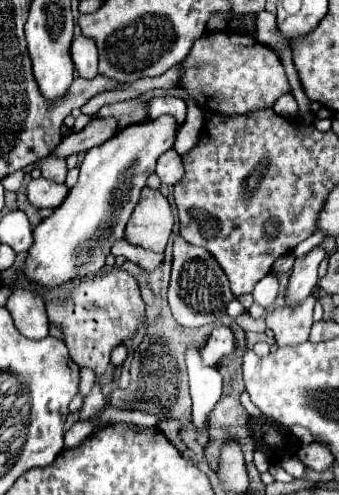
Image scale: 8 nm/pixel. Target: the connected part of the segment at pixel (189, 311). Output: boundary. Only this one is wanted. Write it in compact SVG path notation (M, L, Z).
M174 237L174 261L172 261L172 279L168 289L168 305L174 319L182 327L202 327L216 323L226 315L226 305L238 297L232 295L228 279L216 259L204 247L194 247L184 237Z

